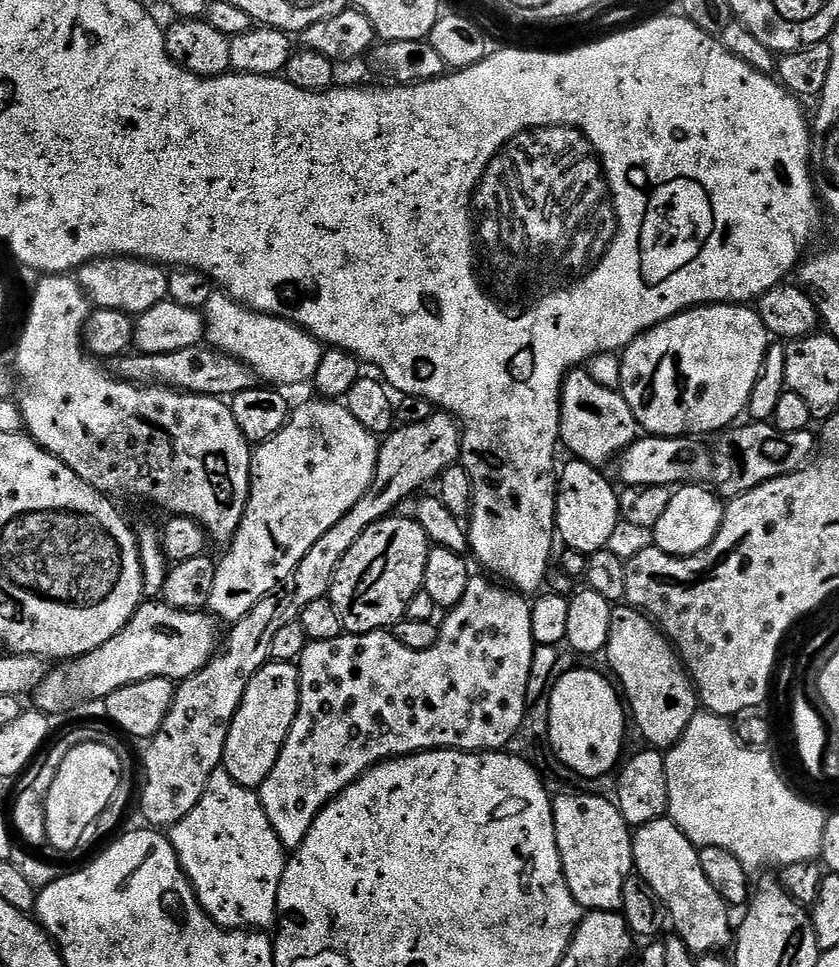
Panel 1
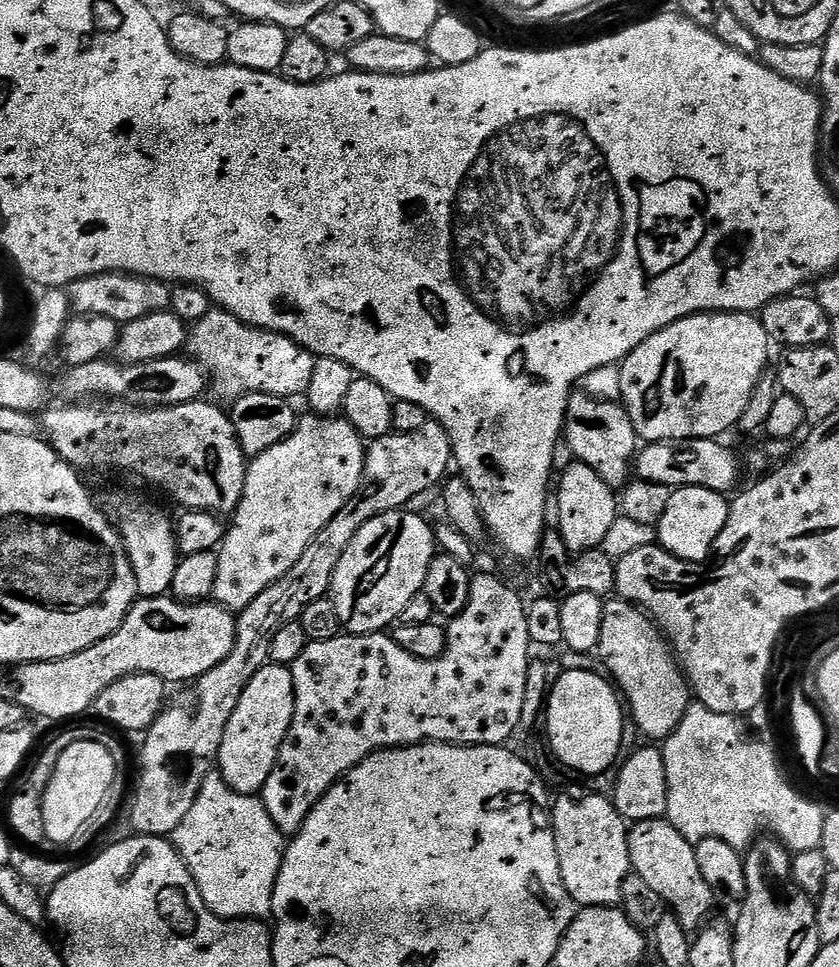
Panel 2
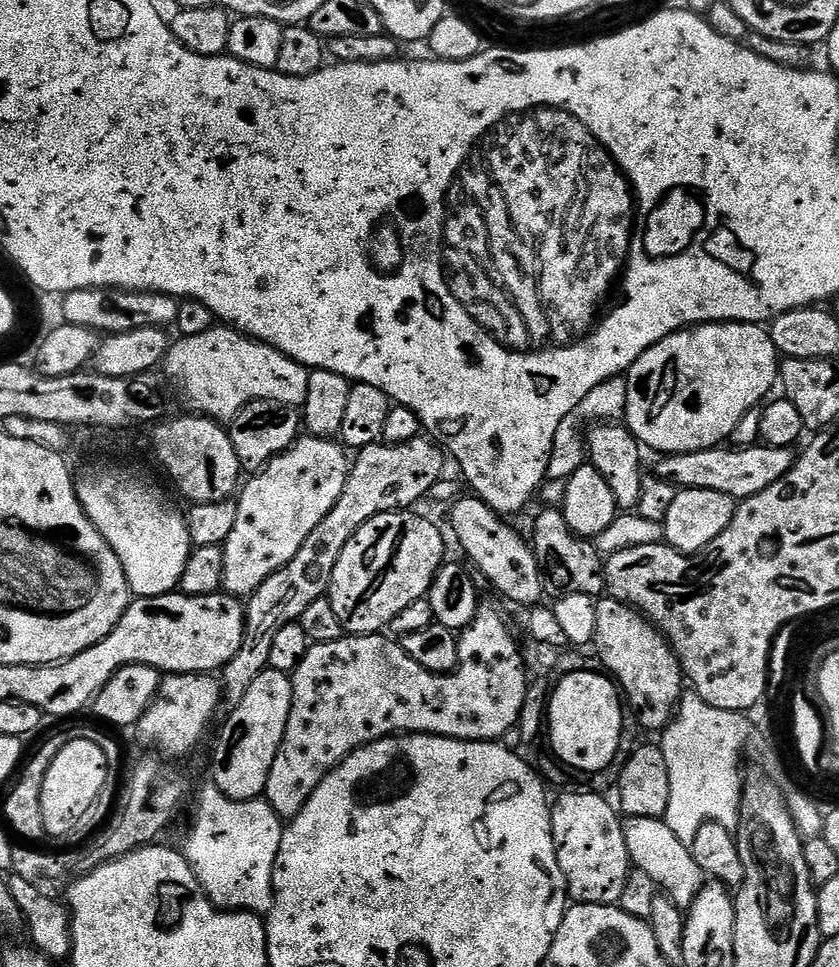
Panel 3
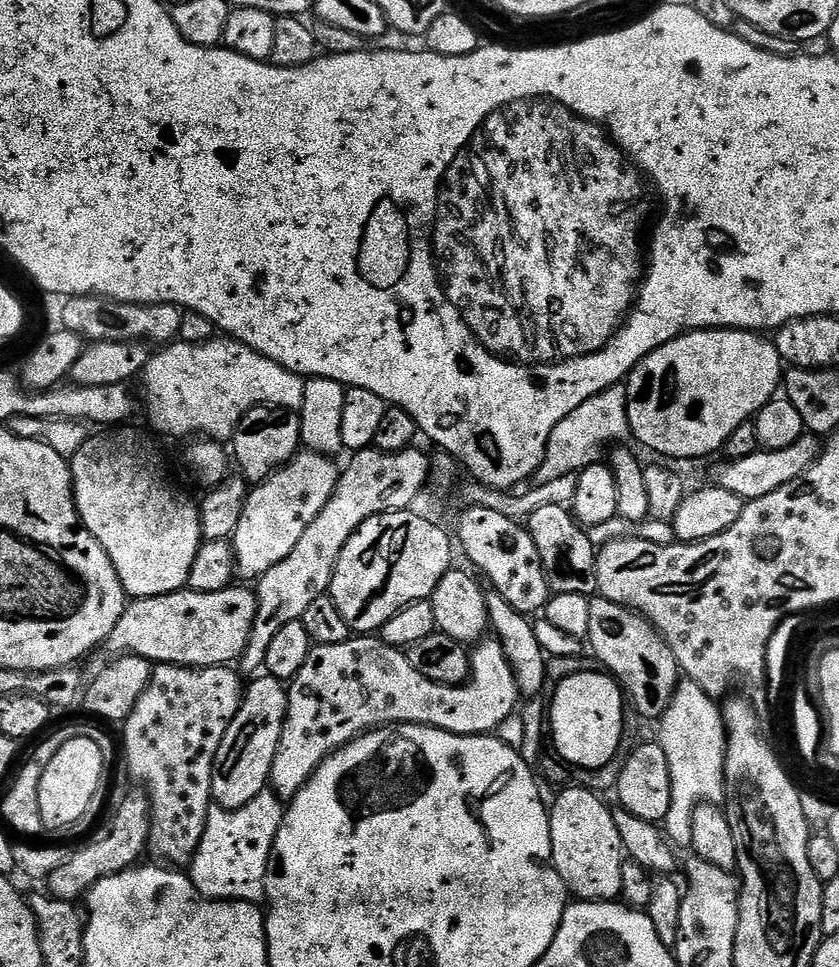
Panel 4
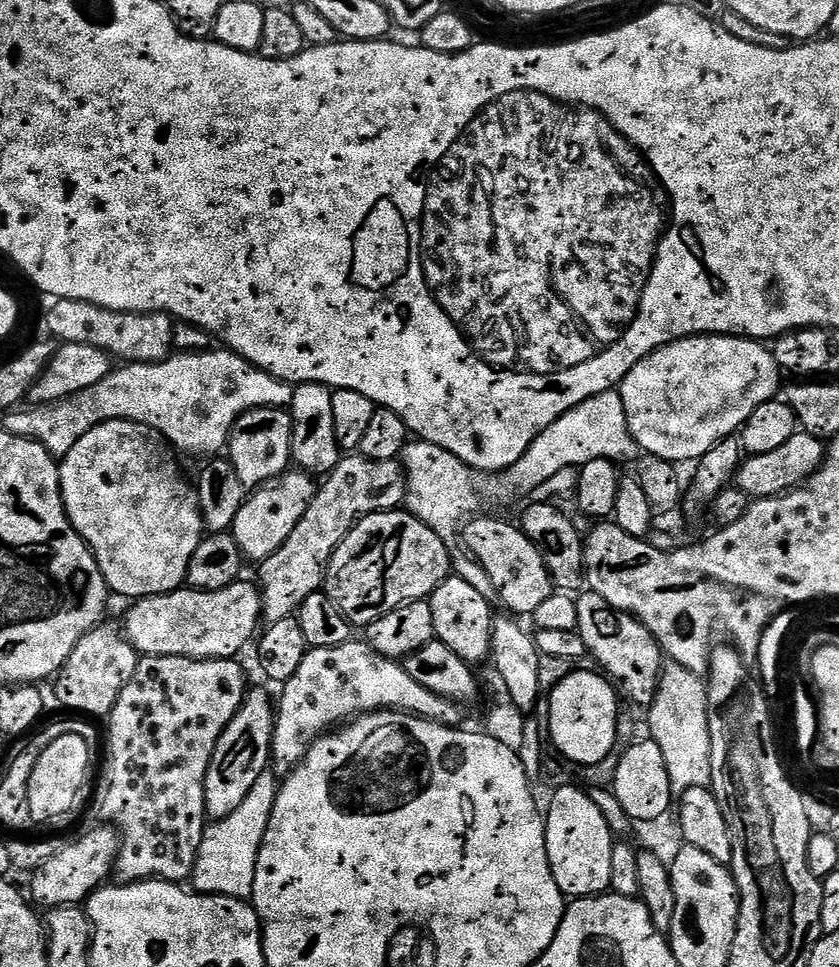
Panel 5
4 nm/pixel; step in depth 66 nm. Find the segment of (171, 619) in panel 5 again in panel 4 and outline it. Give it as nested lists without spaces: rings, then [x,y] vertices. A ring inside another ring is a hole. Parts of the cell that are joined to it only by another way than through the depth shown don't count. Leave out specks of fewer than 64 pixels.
[[[229,586],[217,592],[194,592],[181,590],[165,596],[136,598],[125,607],[118,626],[108,635],[106,648],[112,654],[141,656],[142,659],[157,664],[180,664],[184,668],[215,668],[228,666],[239,661],[248,645],[248,635],[256,617],[255,591]]]

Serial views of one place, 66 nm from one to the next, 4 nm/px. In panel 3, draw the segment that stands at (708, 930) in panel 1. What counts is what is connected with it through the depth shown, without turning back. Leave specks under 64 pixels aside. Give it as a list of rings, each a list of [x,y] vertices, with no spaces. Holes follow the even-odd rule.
[[[629,816],[621,823],[629,863],[639,872],[650,875],[656,884],[682,910],[691,907],[704,885],[704,875],[694,862],[689,845],[683,844],[663,819]]]

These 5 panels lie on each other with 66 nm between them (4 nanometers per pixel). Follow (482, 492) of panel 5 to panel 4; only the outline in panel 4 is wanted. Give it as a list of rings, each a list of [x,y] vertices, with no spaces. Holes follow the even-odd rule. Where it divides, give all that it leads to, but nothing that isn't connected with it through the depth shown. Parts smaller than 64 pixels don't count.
[[[620,386],[607,388],[596,396],[591,396],[582,406],[575,408],[550,434],[548,444],[543,448],[539,467],[534,473],[536,484],[551,482],[554,478],[566,475],[575,477],[586,466],[597,463],[601,459],[600,451],[604,447],[619,445],[629,439],[628,398],[625,389]]]

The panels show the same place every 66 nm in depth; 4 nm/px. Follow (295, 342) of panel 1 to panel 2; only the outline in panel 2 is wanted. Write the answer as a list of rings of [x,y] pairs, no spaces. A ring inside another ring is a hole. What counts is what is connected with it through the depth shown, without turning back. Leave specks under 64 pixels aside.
[[[213,307],[202,322],[191,325],[186,352],[208,373],[211,391],[216,391],[221,396],[219,399],[227,402],[235,402],[252,392],[285,398],[303,397],[317,362],[317,357],[288,336],[251,328],[234,314],[218,307]]]

